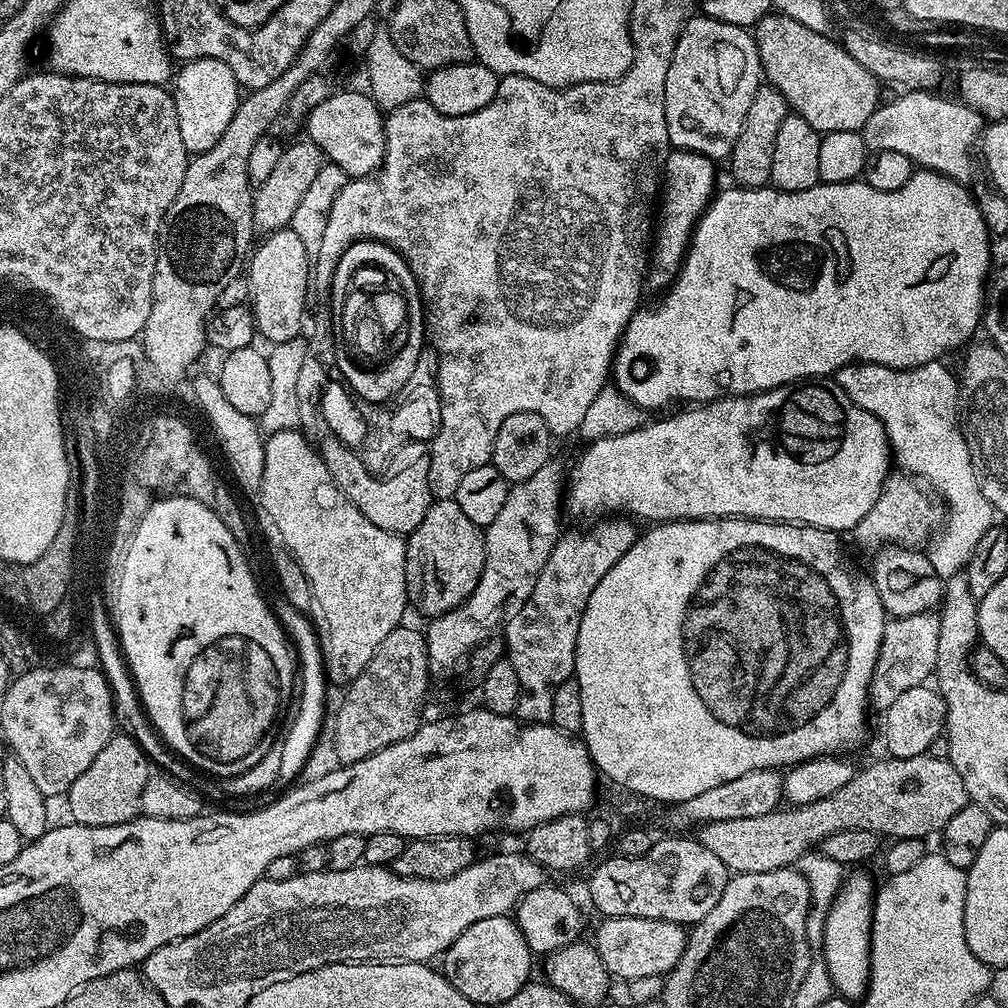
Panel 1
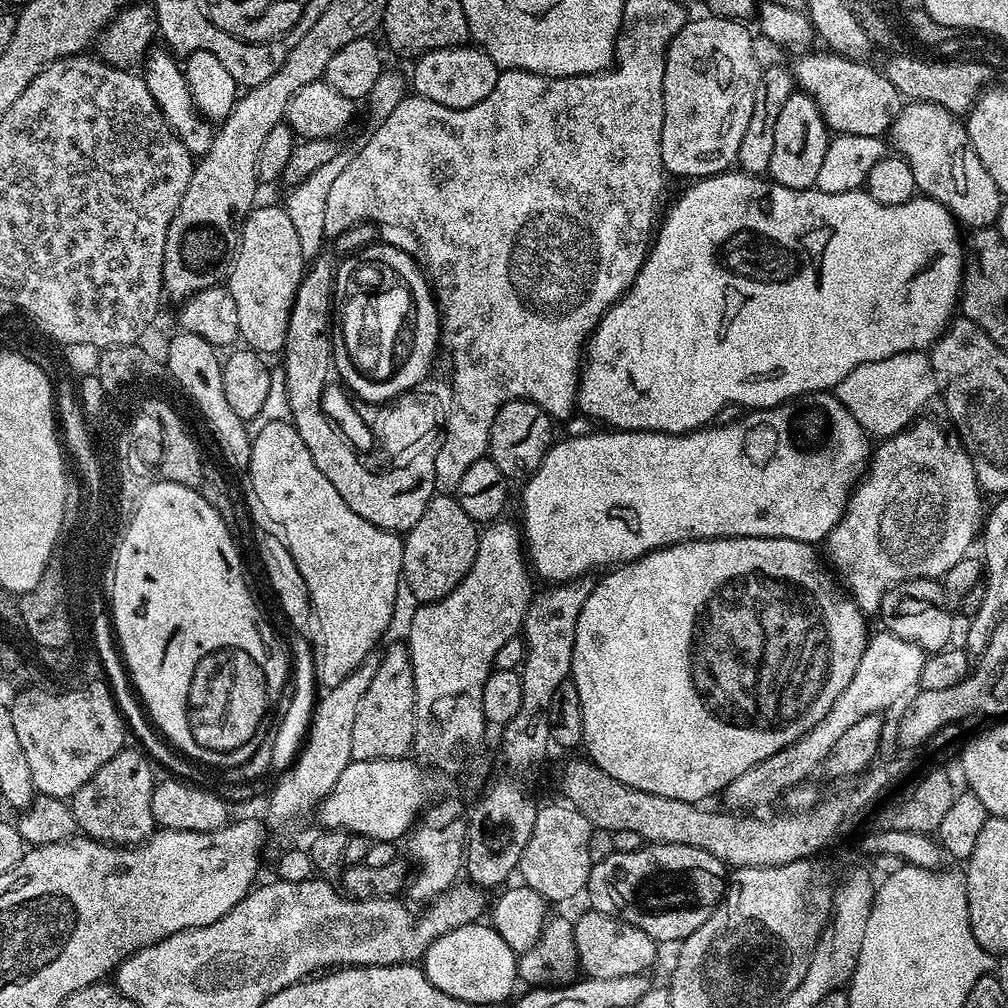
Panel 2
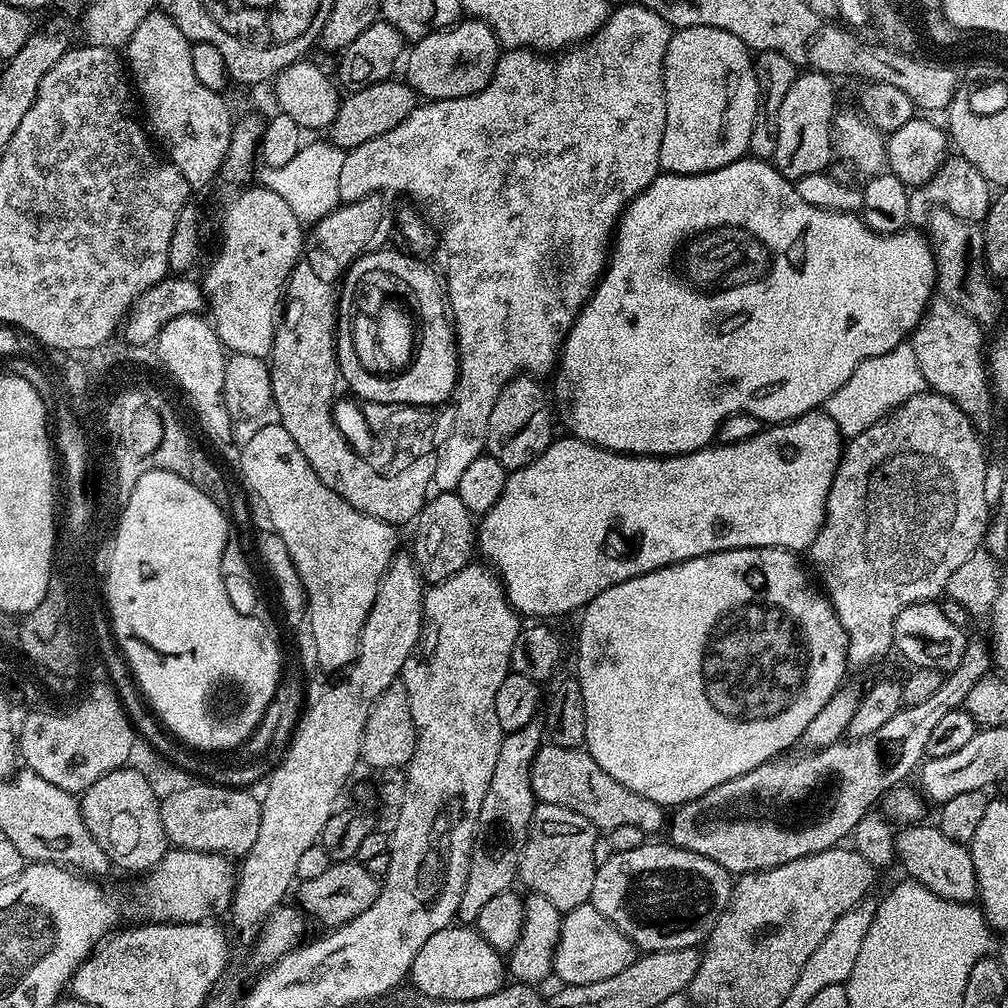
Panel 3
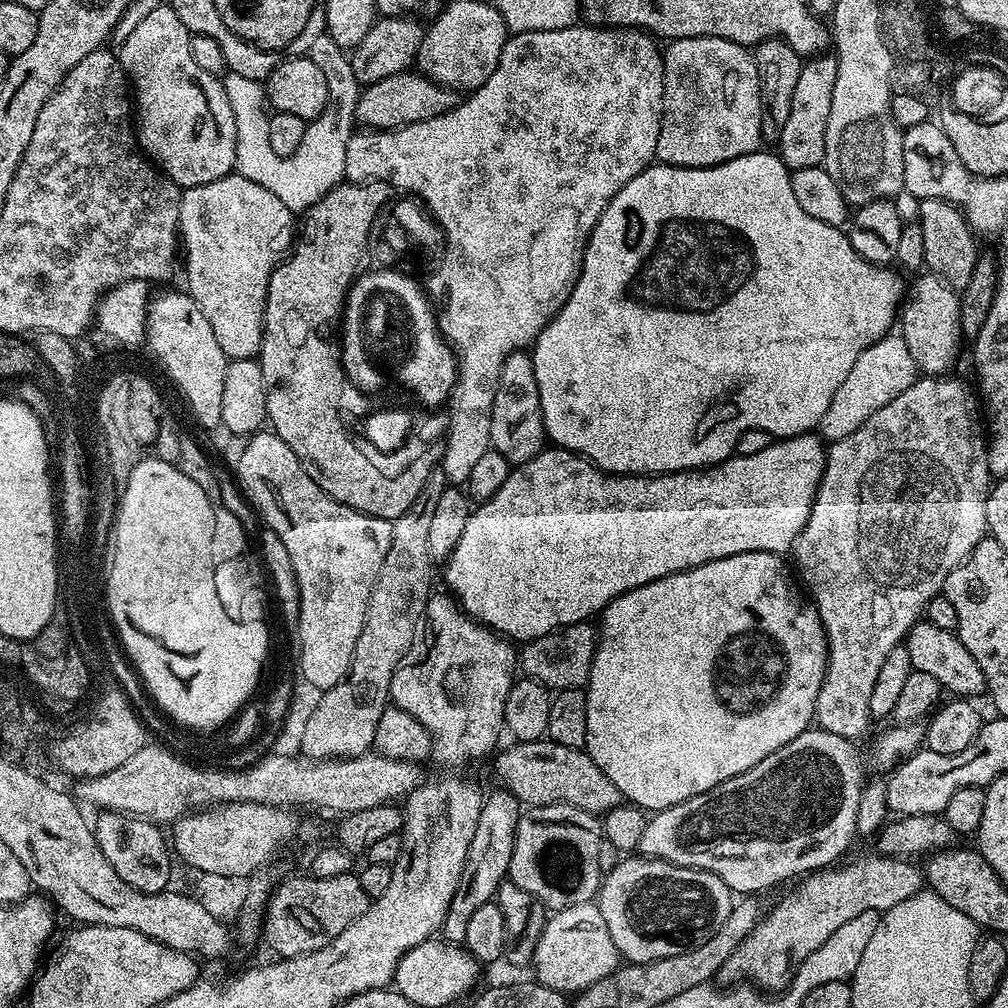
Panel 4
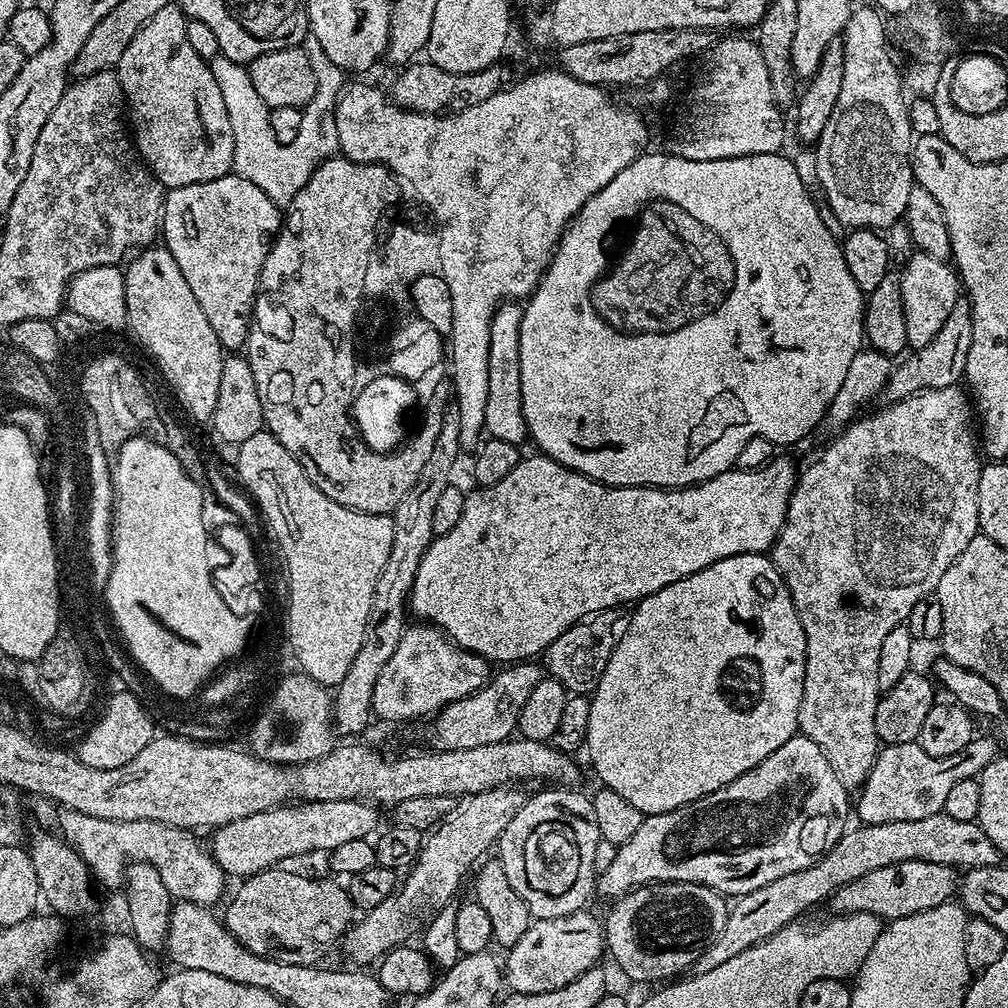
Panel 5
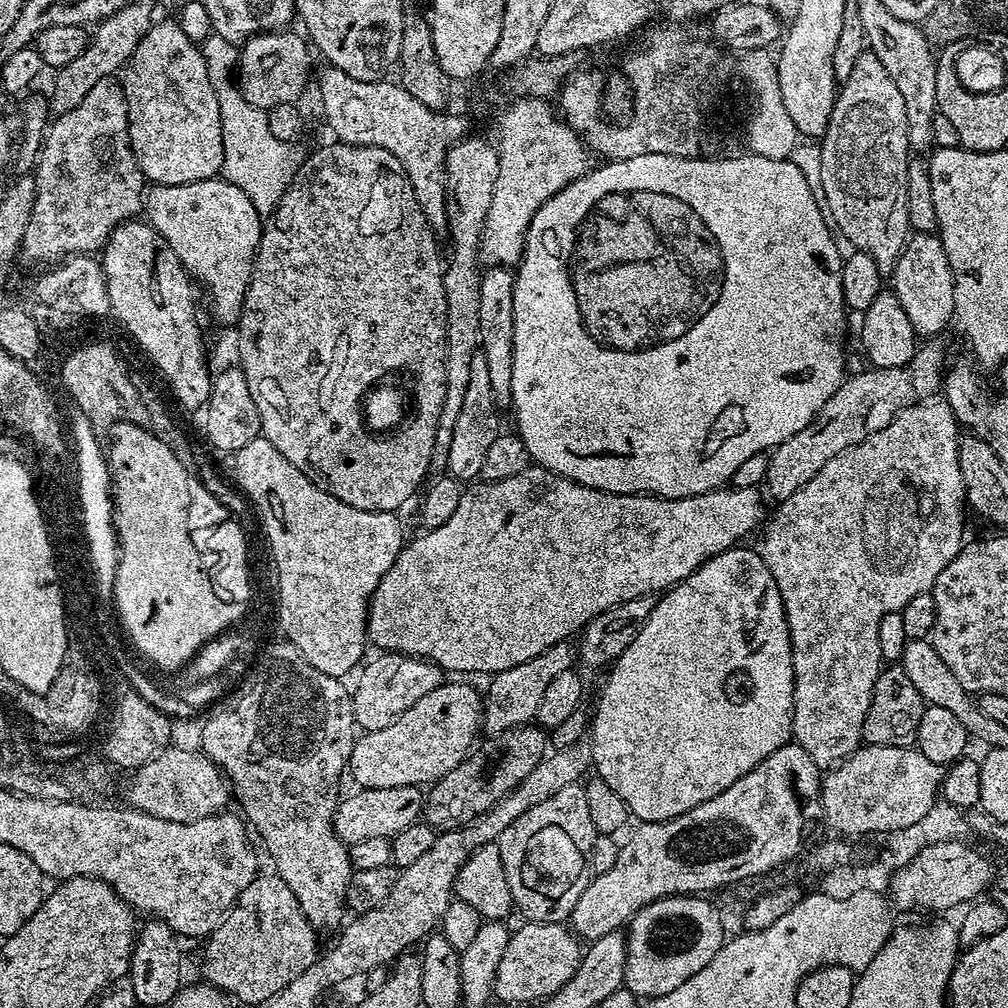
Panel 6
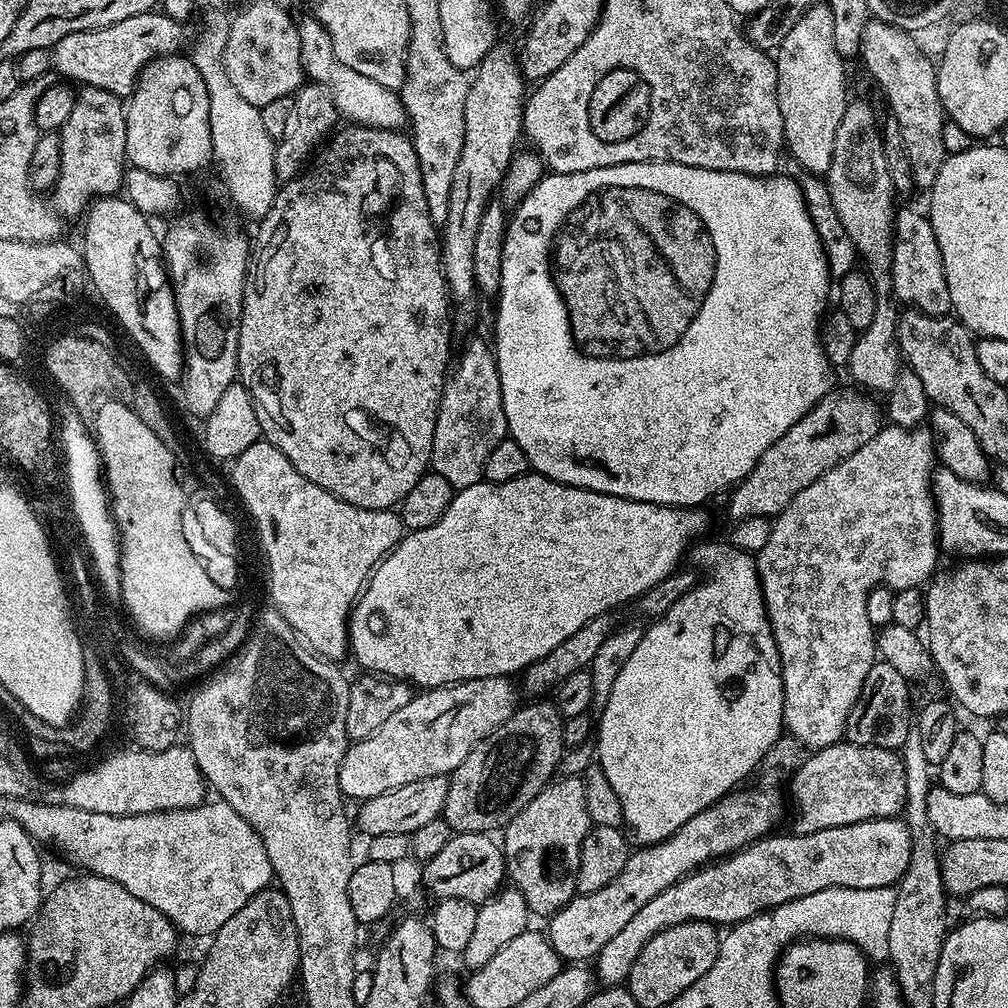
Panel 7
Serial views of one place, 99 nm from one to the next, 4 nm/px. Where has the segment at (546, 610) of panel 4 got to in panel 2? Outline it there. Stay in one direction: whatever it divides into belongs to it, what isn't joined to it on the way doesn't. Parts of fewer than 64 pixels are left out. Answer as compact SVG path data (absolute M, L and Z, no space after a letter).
M831 391L810 392L796 397L795 400L788 401L787 404L779 404L773 408L752 410L744 414L741 420L732 420L729 424L719 424L698 428L694 432L684 433L683 436L667 436L664 432L621 432L619 430L600 430L604 432L599 432L599 430L593 430L582 437L569 436L561 438L562 440L557 439L542 458L538 470L534 470L532 475L523 481L524 489L520 492L520 516L524 519L524 524L522 523L522 539L526 545L526 555L530 561L531 571L539 579L541 576L542 579L548 580L544 582L547 582L549 585L565 584L568 580L578 580L592 574L588 572L597 571L596 573L599 573L601 570L608 570L613 566L627 564L630 560L642 558L659 548L665 548L671 544L685 544L688 540L713 540L719 536L745 536L746 538L794 538L798 542L806 542L810 545L815 545L817 543L816 540L823 541L827 537L828 531L840 520L840 515L844 512L845 505L848 504L848 498L852 495L852 489L856 487L870 459L870 444L868 448L869 437L866 435L863 426L850 414L850 410L846 410L846 406L842 406L842 402Z

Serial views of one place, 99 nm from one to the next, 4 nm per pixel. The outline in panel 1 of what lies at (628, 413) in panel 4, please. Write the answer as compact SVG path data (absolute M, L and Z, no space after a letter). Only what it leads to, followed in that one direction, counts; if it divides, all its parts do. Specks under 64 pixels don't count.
M916 170L906 186L893 192L874 190L860 178L844 184L821 182L801 192L782 192L775 186L731 187L725 192L717 191L707 210L700 215L688 251L678 268L680 277L669 290L668 297L653 312L637 311L616 349L610 369L614 387L635 407L641 410L668 408L679 400L689 400L689 405L699 406L726 396L750 396L754 392L768 392L809 378L827 377L824 376L827 372L835 373L849 362L882 364L897 370L918 368L939 361L948 347L958 347L971 334L968 323L972 320L972 307L983 298L984 275L988 268L990 272L990 229L980 208L964 193L967 191L949 177Z

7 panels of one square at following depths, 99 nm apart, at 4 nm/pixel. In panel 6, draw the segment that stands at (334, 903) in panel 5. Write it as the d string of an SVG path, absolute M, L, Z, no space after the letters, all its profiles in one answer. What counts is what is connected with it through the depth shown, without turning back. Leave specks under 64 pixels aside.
M257 875L256 879L250 882L250 886L242 890L235 904L224 915L224 921L207 937L203 979L220 991L228 993L233 1001L240 1003L241 1000L244 1004L263 1006L267 1000L277 996L286 986L290 986L290 982L294 982L294 978L298 978L302 970L306 970L316 961L316 936L317 929L312 927L306 914L302 912L298 898L294 898L294 890L290 890L290 886L286 886L286 882L282 882L280 876Z

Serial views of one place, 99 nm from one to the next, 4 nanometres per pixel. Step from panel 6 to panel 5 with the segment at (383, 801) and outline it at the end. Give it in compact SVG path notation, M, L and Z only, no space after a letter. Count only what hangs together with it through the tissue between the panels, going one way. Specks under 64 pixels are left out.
M309 800L295 806L271 808L262 814L250 814L250 818L238 818L238 822L223 824L215 829L211 833L210 851L229 877L247 878L255 872L283 865L288 862L284 860L291 856L304 856L307 852L331 854L346 842L369 839L377 831L376 823L380 820L376 812L379 812L377 805L366 800Z

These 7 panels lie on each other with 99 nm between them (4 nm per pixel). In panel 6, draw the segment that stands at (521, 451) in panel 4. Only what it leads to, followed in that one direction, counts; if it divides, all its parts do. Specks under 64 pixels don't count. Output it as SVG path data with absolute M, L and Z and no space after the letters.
M488 266L481 271L478 290L478 326L486 370L490 370L490 386L497 408L504 410L512 403L512 371L514 370L514 282L513 269Z

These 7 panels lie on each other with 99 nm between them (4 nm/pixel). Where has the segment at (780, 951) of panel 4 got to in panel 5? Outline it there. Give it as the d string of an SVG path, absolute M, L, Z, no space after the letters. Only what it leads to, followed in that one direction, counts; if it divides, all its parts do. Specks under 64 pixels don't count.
M898 862L894 866L882 866L882 870L870 870L870 874L862 874L862 878L854 878L846 886L842 886L831 897L832 912L845 916L855 912L869 912L880 917L881 921L906 918L910 914L918 914L922 910L934 910L934 906L949 903L958 892L958 872L950 866L938 862Z

